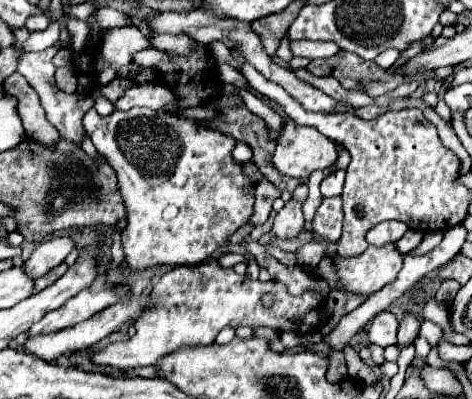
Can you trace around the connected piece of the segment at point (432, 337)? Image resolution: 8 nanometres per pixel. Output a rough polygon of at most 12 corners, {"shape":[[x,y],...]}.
{"shape":[[425,320],[419,336],[425,338],[431,348],[437,348],[443,338],[443,330]]}

